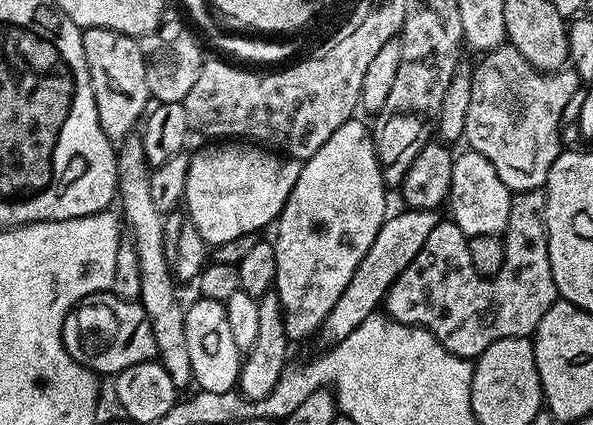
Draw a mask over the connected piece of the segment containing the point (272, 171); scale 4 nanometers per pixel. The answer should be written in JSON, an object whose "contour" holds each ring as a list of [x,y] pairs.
{"contour":[[[256,142],[209,144],[209,148],[191,153],[182,204],[198,234],[209,246],[217,246],[242,234],[259,233],[279,217],[294,190],[294,182],[298,182],[301,161]]]}

